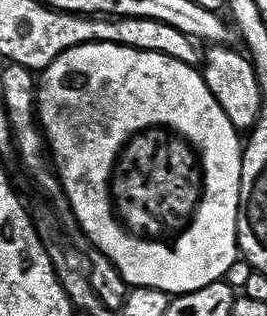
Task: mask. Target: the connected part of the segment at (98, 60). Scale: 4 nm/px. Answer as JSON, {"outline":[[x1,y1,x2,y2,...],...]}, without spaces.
{"outline":[[92,45,90,47,78,47,77,49,69,49,65,53,61,53,61,57,57,57,57,61,53,61,53,65,49,65,46,71,42,72,41,78,37,83,37,118,40,128,45,136,45,142,49,148,50,158,55,158,53,164,54,170,57,172,61,184,62,194,67,195,67,203,71,206,71,211,75,214,75,219,79,222,81,230,87,234,87,239,93,246,99,250,98,254,112,263,121,273,121,277,132,288,136,287,152,287,153,289,161,289,166,291,168,295,174,297,184,295,185,293,193,293,197,289,205,289,205,285,213,285,214,283,226,280,230,266,240,258,239,249,239,198,241,197,241,173,243,172,243,148,240,132,235,130,233,121,229,121,229,117,225,113,225,109,221,109,221,105,217,101,217,97,213,97,213,93,209,89,207,80,202,70,185,65,181,61,173,61,173,57,165,57,161,53,145,53,137,49,129,49,128,47,117,47,114,45]]}

